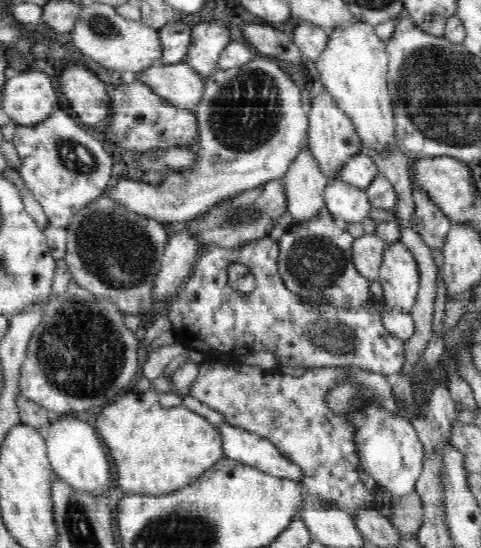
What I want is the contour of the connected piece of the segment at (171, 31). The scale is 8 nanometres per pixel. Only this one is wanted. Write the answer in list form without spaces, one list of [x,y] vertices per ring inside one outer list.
[[[179,19],[163,25],[158,29],[158,34],[162,45],[159,62],[165,66],[183,62],[191,43],[192,29],[183,23],[183,19]]]

